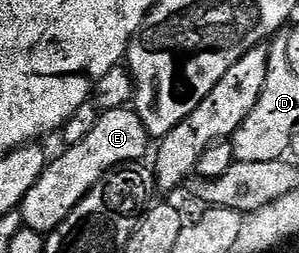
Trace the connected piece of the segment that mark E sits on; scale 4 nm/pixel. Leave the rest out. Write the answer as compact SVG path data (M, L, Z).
M122 107L100 114L97 125L89 129L89 133L80 143L67 147L64 155L59 155L48 162L47 167L41 173L37 185L29 189L29 193L23 199L22 213L23 226L50 233L69 217L69 213L82 201L85 193L97 185L97 181L108 171L118 168L120 165L130 165L142 160L147 151L149 136L141 117L134 109Z

